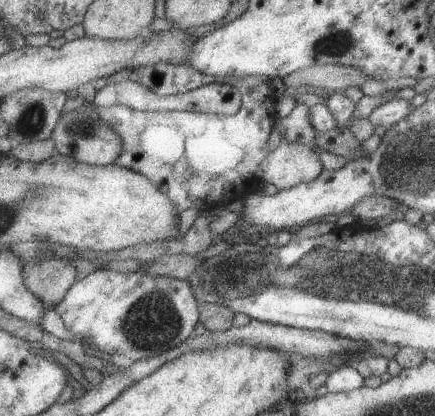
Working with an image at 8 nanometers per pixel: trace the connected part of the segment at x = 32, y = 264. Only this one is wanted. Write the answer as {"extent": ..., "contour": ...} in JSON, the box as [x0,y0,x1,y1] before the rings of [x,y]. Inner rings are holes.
{"extent":[24,258,77,308],"contour":[[[30,258],[25,261],[24,280],[27,288],[29,288],[40,300],[49,304],[53,304],[54,308],[59,305],[69,290],[77,283],[77,269],[71,260],[63,258]]]}

